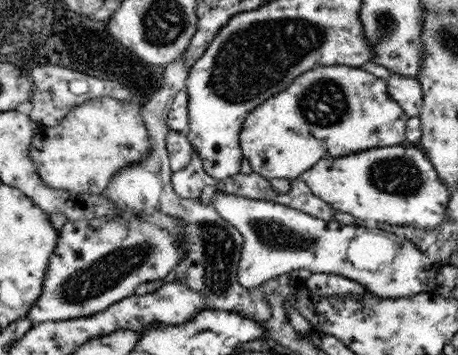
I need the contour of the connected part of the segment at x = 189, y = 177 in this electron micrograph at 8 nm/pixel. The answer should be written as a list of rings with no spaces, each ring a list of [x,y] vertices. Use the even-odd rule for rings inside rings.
[[[192,149],[189,163],[183,169],[170,173],[170,184],[180,198],[195,201],[205,185],[217,187],[221,185],[221,182],[211,179],[202,170],[201,160],[197,157],[196,151]]]

